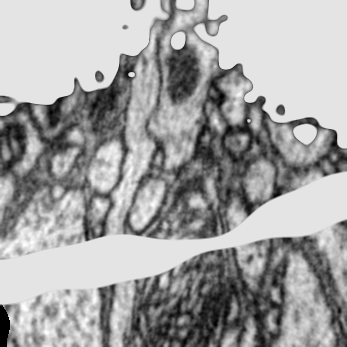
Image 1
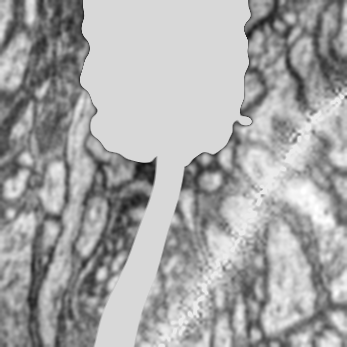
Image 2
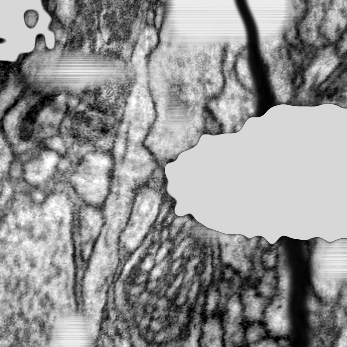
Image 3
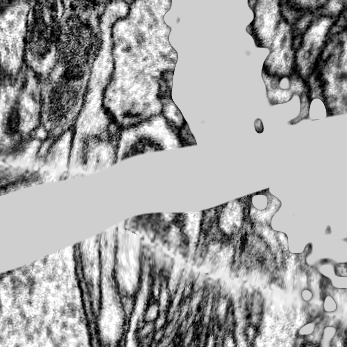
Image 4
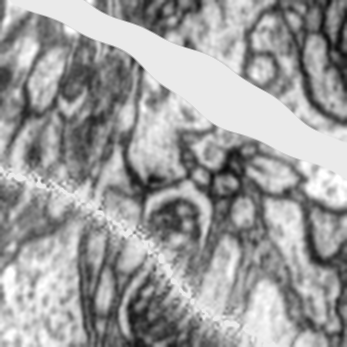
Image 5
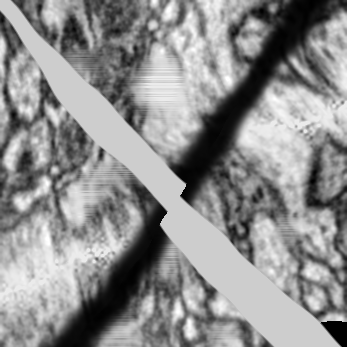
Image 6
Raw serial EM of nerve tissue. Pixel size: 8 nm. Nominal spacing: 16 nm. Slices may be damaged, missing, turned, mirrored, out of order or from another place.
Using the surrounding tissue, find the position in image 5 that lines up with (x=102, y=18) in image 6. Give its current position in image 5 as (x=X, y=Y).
(x=123, y=3)

